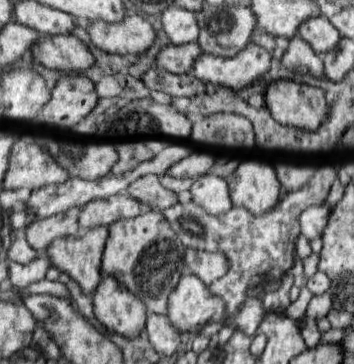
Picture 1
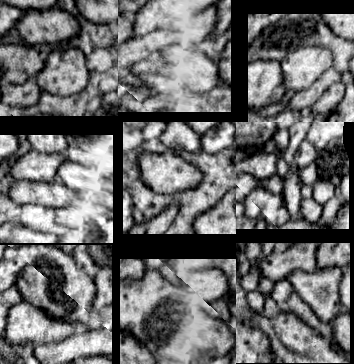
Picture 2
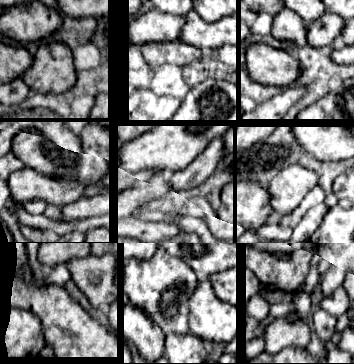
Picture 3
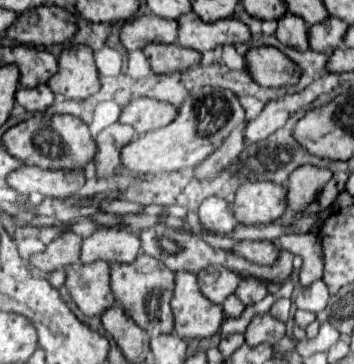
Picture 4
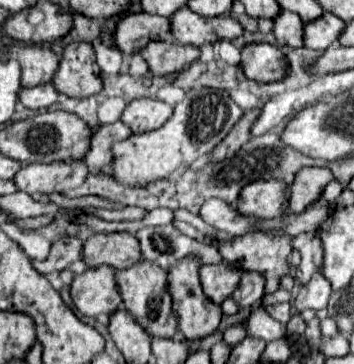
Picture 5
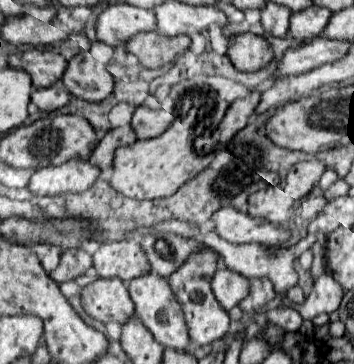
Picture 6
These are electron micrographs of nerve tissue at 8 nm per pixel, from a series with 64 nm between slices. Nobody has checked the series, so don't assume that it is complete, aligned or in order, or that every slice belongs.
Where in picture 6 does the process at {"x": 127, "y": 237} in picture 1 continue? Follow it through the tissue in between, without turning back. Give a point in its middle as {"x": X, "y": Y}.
{"x": 160, "y": 313}

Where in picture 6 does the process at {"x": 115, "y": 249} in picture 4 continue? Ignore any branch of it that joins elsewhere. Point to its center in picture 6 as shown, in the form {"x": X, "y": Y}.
{"x": 126, "y": 260}

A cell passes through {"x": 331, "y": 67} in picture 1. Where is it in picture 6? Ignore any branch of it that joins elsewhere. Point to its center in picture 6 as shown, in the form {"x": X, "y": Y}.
{"x": 310, "y": 24}

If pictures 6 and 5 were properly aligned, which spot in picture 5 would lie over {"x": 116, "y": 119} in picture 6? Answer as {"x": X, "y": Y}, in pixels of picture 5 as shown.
{"x": 107, "y": 112}

